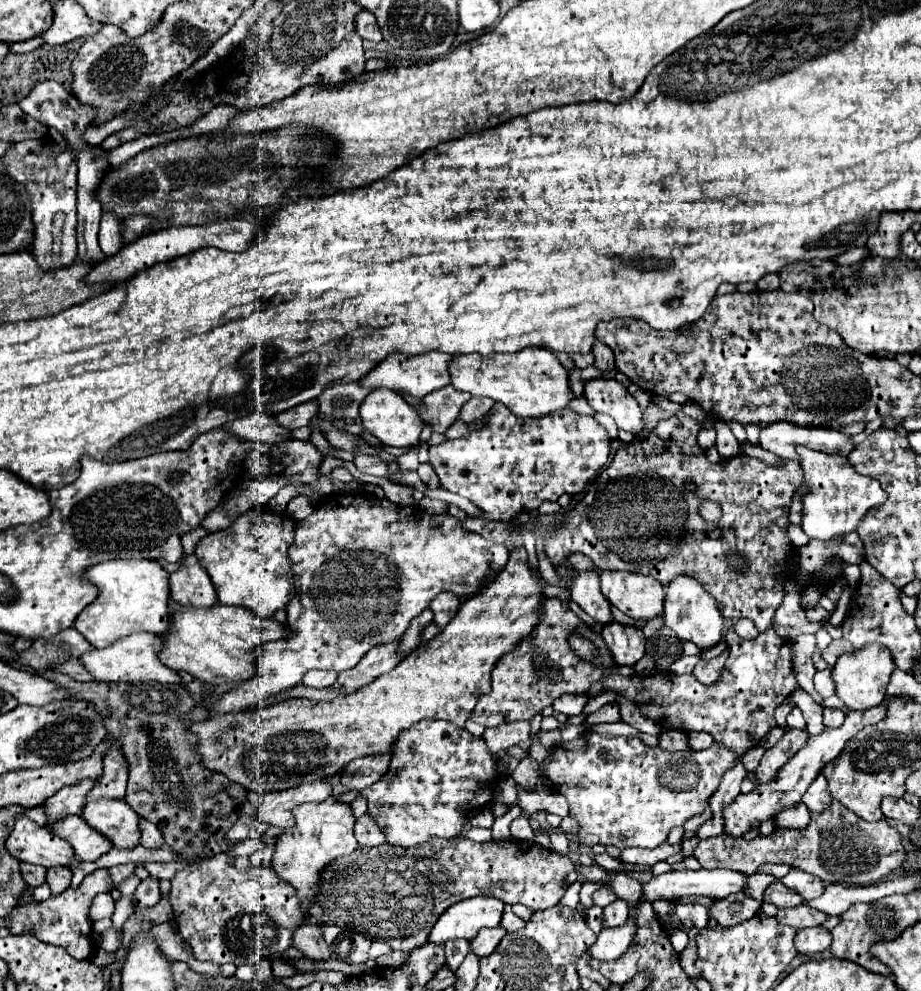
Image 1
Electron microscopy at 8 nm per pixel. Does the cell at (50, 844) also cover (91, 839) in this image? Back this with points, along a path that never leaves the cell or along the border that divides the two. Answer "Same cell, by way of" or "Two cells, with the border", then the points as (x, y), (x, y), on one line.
Two cells, with the border (51, 828), (52, 833), (59, 835), (70, 843), (74, 848), (76, 859), (81, 862)

